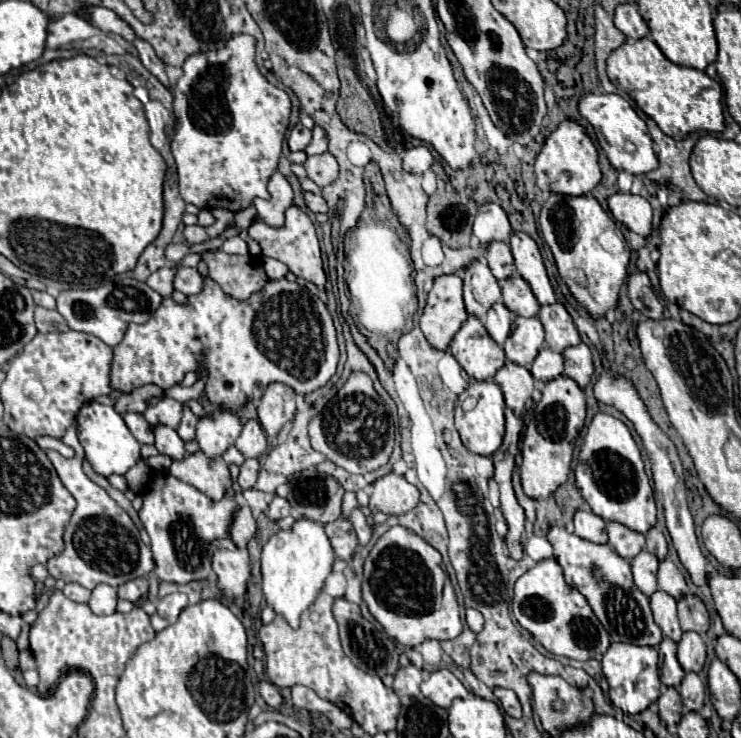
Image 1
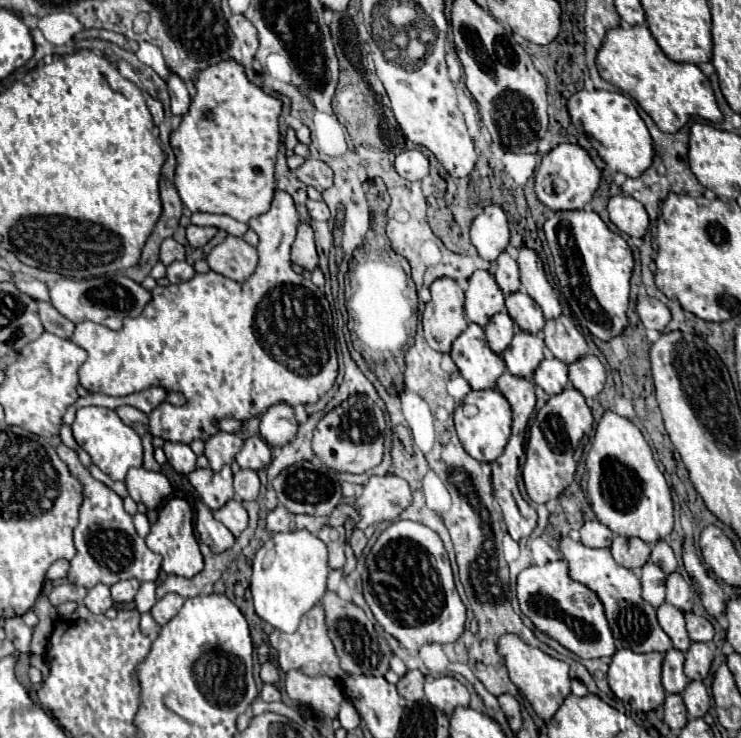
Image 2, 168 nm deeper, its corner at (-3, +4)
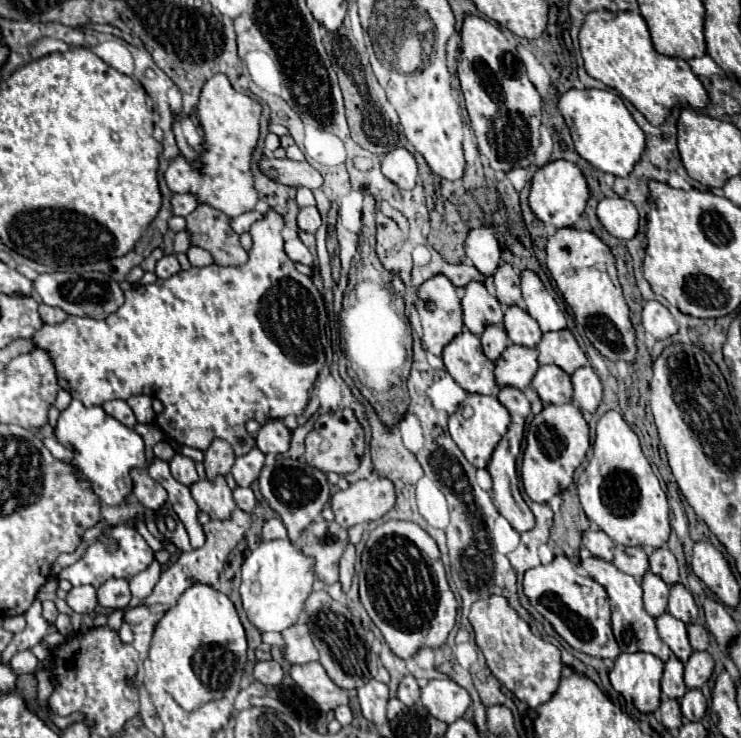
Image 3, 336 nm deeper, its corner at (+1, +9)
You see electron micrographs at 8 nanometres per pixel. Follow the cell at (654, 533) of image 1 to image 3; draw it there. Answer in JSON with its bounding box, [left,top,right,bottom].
[649,546,679,584]

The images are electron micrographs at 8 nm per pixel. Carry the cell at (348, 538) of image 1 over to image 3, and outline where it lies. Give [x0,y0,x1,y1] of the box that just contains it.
[301,520,347,584]

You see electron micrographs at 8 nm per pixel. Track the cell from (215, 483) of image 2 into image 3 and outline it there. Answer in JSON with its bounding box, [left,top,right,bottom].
[191,476,235,518]

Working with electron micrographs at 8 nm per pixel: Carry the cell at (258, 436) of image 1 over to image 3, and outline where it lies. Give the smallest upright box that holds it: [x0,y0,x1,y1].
[231,446,265,486]

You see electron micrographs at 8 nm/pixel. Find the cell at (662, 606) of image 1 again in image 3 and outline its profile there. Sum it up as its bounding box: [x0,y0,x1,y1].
[655,612,693,662]

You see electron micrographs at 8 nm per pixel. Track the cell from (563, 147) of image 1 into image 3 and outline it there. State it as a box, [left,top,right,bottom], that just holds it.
[529,160,589,228]

